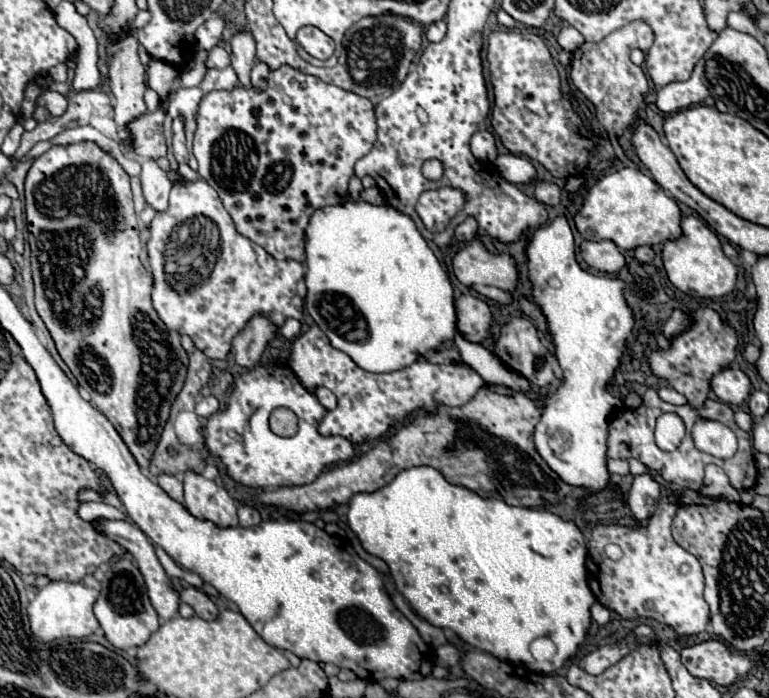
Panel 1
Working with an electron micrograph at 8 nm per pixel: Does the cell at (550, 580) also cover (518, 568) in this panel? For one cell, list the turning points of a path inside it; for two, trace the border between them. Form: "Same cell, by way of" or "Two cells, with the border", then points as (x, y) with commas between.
Same cell, by way of (535, 572)

